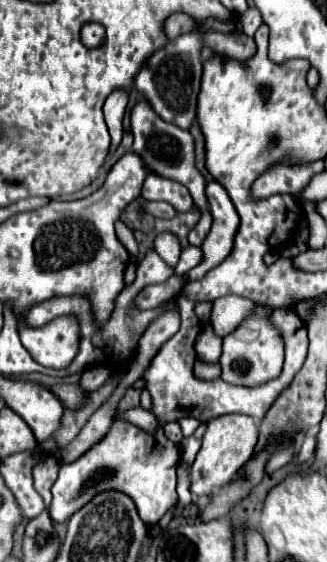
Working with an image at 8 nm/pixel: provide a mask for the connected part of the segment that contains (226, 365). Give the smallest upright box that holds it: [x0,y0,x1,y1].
[219,305,283,387]

